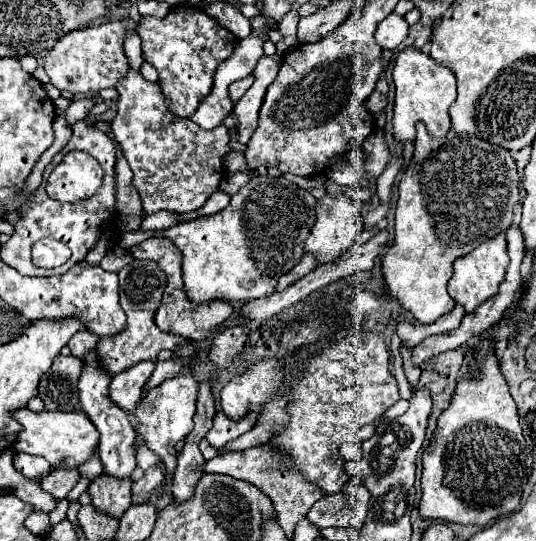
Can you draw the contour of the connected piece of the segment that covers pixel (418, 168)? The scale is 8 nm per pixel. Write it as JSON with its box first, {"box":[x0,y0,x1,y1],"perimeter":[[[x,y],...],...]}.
{"box":[382,123,520,323],"perimeter":[[[424,123],[416,125],[416,149],[410,165],[406,167],[398,183],[398,205],[396,205],[396,227],[394,243],[388,247],[382,259],[384,281],[390,297],[406,307],[416,321],[434,323],[440,315],[452,311],[456,303],[446,291],[446,283],[454,275],[452,263],[476,249],[480,243],[506,233],[514,219],[514,207],[520,201],[520,173],[510,151],[492,145],[474,135],[462,135],[450,129],[444,137],[428,135]]]}

